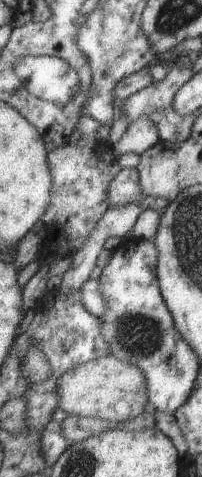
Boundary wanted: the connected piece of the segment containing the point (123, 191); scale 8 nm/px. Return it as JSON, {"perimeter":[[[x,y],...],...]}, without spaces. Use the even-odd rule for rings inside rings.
{"perimeter":[[[122,167],[109,183],[107,194],[110,208],[138,202],[143,210],[154,210],[162,215],[169,204],[166,198],[153,198],[142,189],[137,168]]]}

